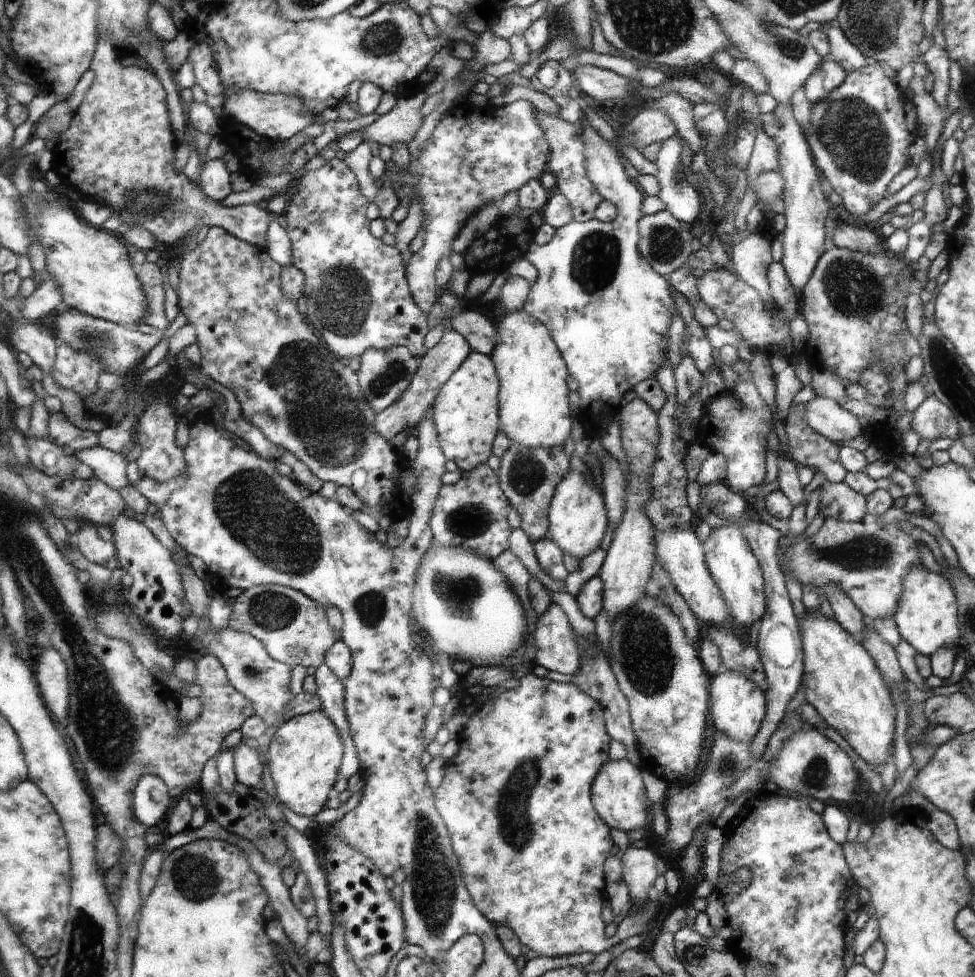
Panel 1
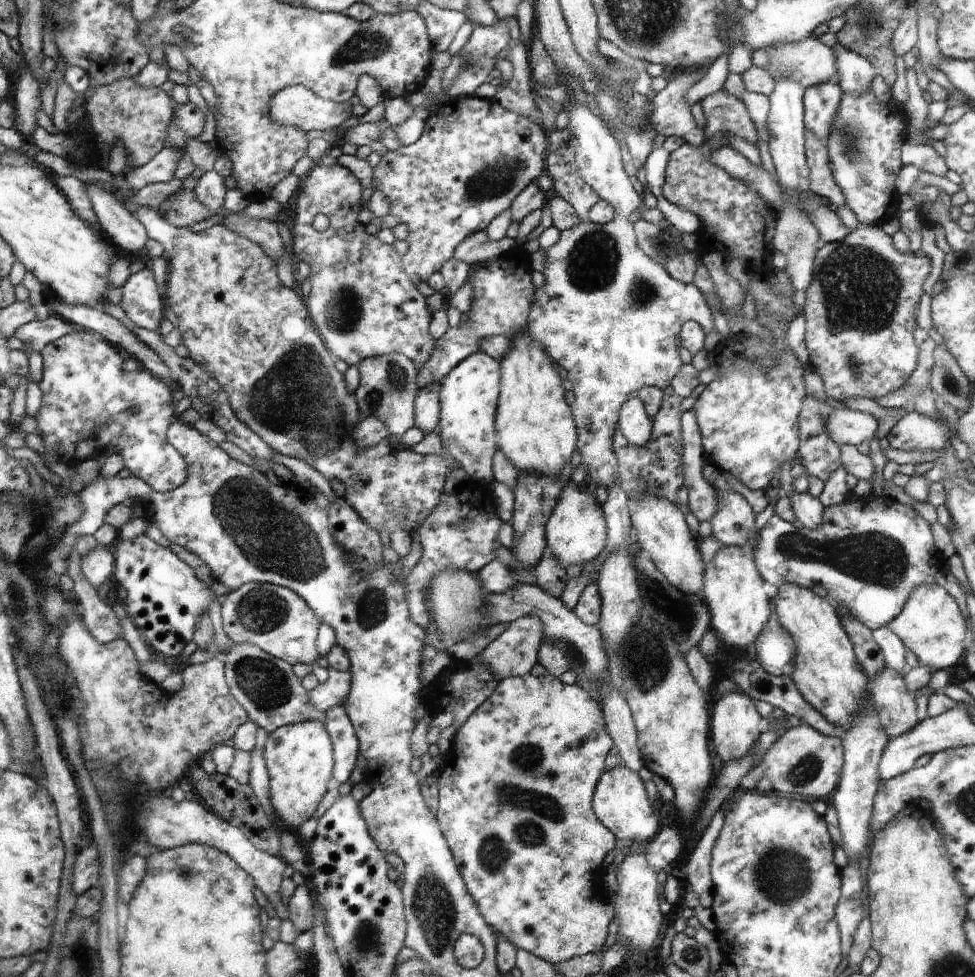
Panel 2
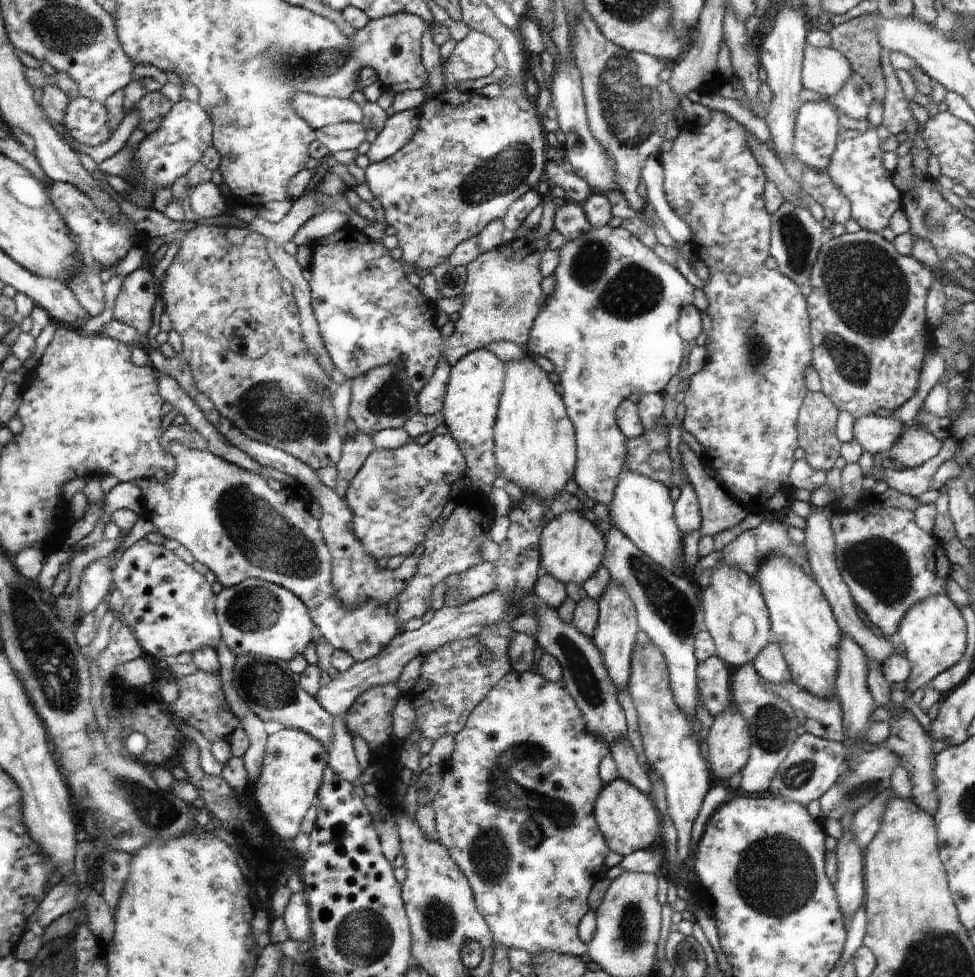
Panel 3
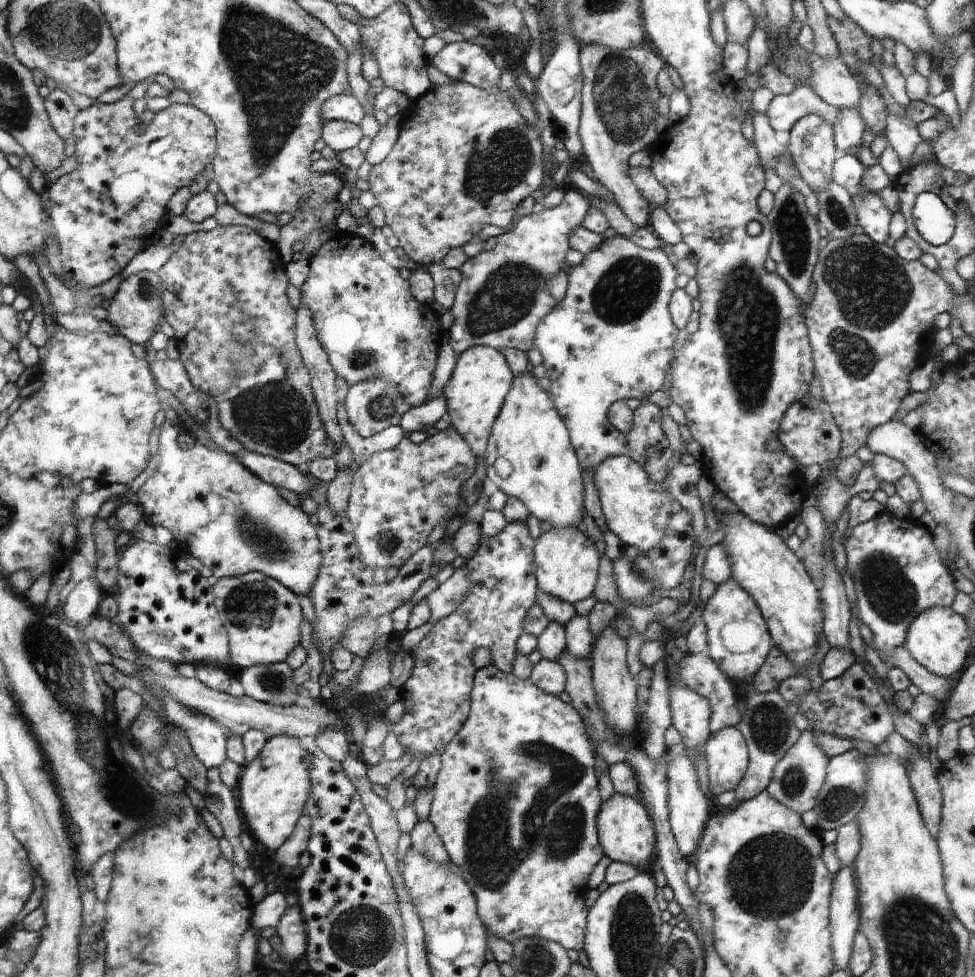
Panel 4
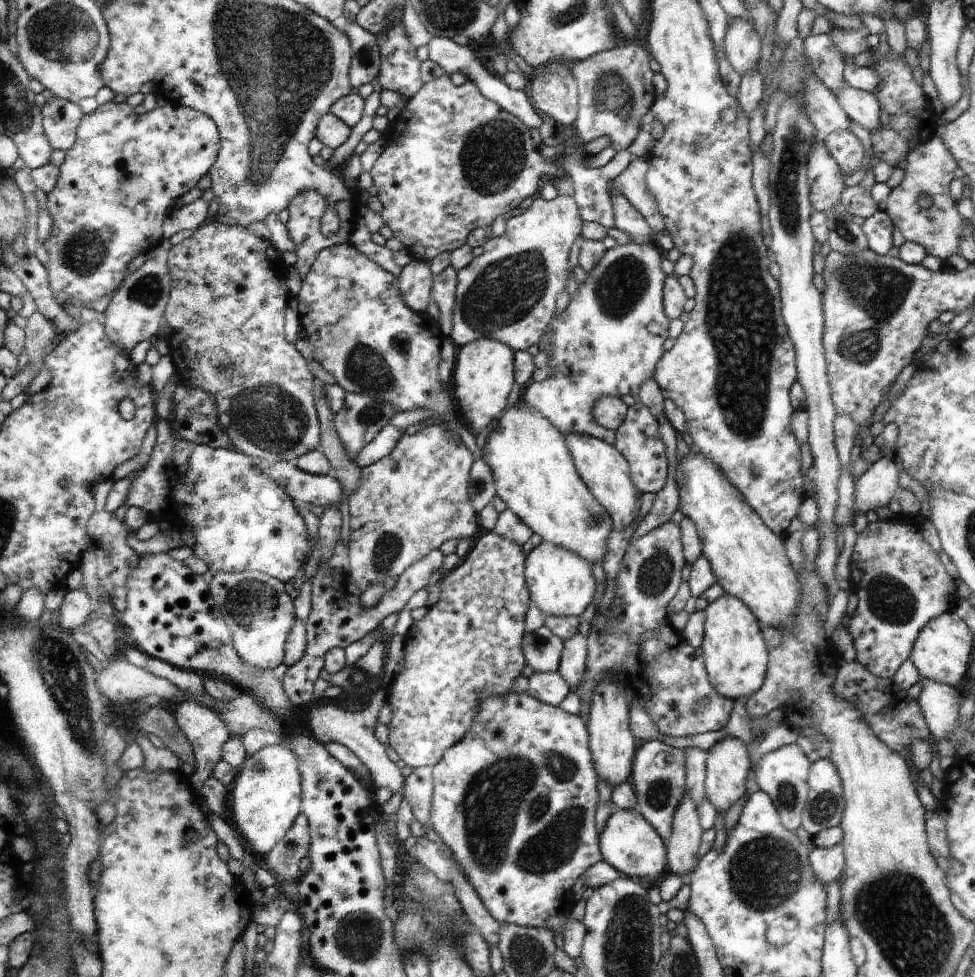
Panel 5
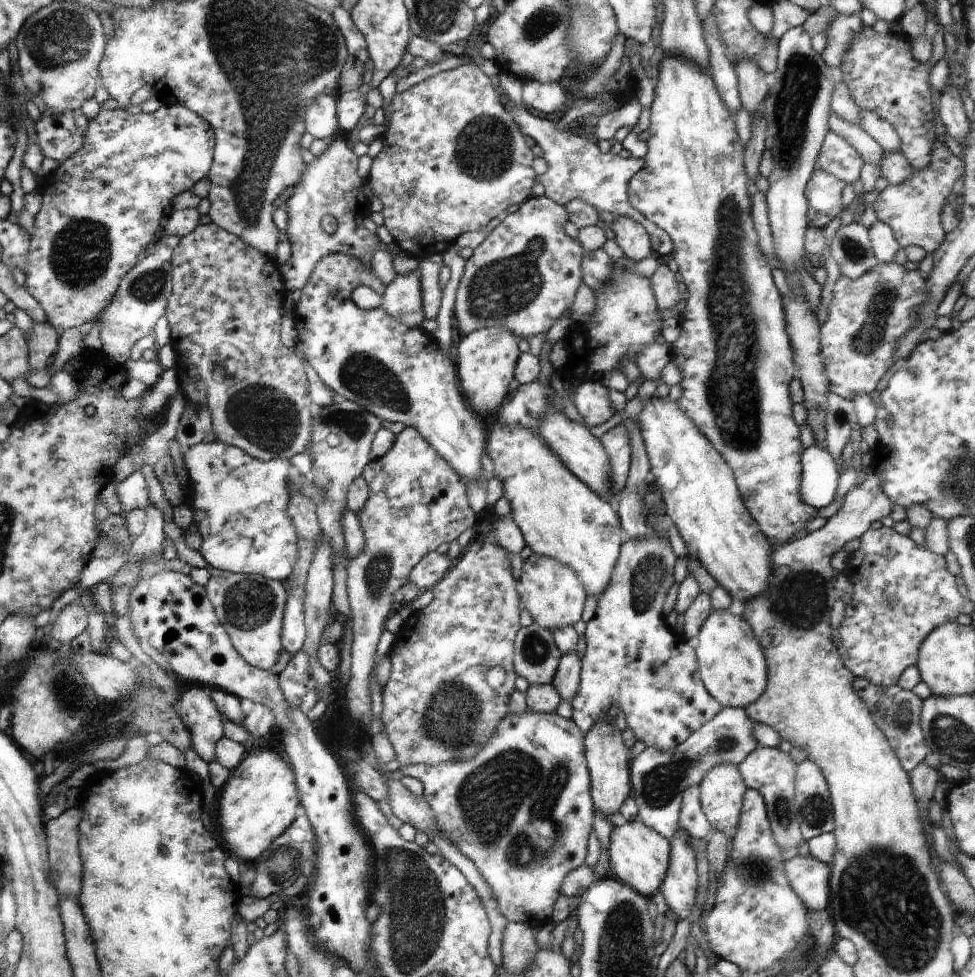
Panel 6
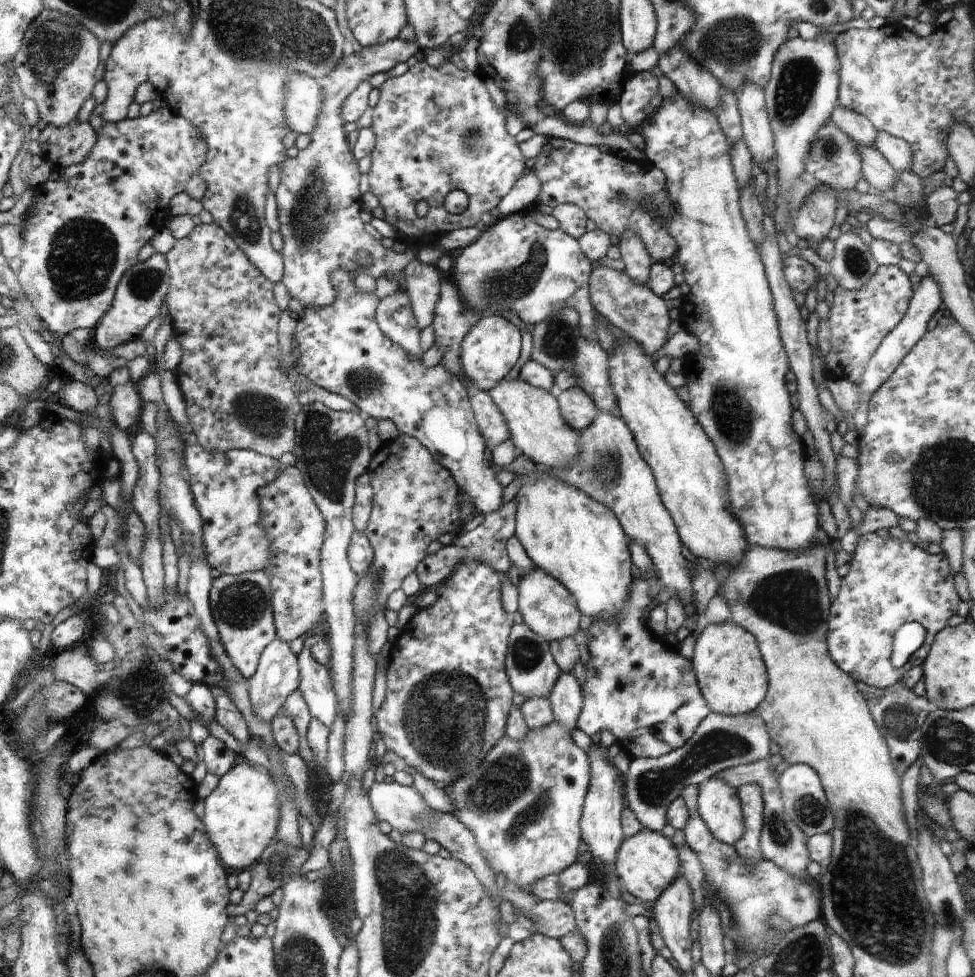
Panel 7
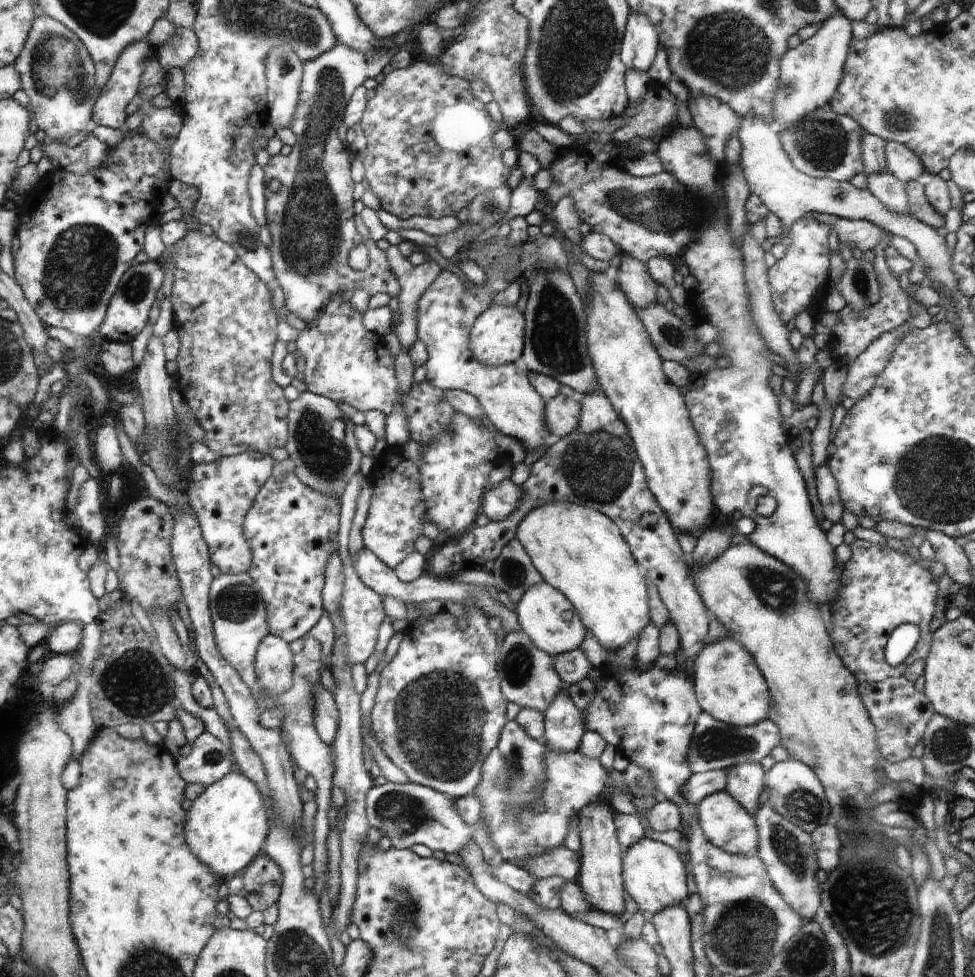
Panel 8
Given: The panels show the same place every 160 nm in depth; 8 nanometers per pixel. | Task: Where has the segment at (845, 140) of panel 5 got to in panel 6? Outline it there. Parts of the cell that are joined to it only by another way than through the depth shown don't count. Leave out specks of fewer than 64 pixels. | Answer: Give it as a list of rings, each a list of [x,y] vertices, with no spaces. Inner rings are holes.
[[[830,130],[826,133],[816,168],[833,174],[844,184],[852,184],[858,180],[864,163],[861,154],[841,136]]]

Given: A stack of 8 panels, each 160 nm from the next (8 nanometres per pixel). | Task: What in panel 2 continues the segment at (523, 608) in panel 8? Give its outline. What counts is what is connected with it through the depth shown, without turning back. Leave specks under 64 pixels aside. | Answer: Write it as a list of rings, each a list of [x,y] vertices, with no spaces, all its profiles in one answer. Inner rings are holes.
[[[565,484],[557,502],[557,507],[550,515],[549,524],[546,527],[549,539],[549,550],[551,556],[564,567],[570,564],[586,566],[592,562],[602,550],[606,540],[606,525],[600,506],[594,502],[594,498],[588,498],[588,494],[574,490],[572,486]]]

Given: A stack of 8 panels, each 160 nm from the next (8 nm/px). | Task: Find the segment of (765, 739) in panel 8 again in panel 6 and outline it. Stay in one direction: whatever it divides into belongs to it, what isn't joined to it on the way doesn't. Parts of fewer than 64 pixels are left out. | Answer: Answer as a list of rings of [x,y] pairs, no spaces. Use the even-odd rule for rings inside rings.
[[[724,707],[712,720],[703,724],[696,732],[688,736],[684,742],[678,744],[673,751],[661,751],[656,747],[646,747],[638,756],[634,757],[631,775],[633,776],[633,797],[638,807],[639,820],[650,828],[672,840],[675,832],[680,828],[679,814],[683,793],[688,787],[699,785],[704,775],[717,764],[724,761],[739,765],[750,752],[759,744],[754,738],[753,729],[756,723],[747,715],[745,708]]]

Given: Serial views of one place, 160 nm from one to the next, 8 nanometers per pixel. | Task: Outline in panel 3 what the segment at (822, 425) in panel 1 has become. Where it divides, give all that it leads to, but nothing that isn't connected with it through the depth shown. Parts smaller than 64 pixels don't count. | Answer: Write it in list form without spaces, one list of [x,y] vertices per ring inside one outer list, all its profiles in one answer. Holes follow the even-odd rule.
[[[874,413],[859,416],[851,423],[854,439],[866,452],[871,452],[873,455],[890,450],[906,428],[899,420],[877,416]]]

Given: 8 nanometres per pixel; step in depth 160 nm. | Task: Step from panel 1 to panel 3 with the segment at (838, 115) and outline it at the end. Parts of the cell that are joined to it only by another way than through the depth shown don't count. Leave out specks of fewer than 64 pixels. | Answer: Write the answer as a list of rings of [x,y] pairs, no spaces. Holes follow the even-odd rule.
[[[872,125],[861,132],[857,129],[840,129],[835,151],[832,153],[826,170],[832,182],[850,201],[851,219],[856,220],[862,229],[878,234],[889,226],[894,211],[901,208],[901,192],[892,182],[893,172],[884,167],[880,147],[884,132]]]

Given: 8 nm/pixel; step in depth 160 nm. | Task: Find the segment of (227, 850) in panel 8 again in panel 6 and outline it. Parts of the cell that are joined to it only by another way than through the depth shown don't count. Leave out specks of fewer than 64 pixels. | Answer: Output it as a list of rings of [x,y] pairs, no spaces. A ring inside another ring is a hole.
[[[260,750],[253,756],[246,754],[231,772],[226,786],[217,793],[215,819],[222,830],[224,846],[232,852],[232,857],[248,862],[256,860],[294,822],[300,794],[293,767],[284,754],[275,750]]]

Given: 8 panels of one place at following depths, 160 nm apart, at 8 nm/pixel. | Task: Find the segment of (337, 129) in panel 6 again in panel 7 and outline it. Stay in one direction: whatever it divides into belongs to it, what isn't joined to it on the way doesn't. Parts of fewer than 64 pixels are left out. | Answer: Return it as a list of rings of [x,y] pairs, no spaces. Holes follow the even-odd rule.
[[[295,75],[289,80],[284,113],[290,130],[298,134],[311,133],[322,107],[323,90],[315,79]]]

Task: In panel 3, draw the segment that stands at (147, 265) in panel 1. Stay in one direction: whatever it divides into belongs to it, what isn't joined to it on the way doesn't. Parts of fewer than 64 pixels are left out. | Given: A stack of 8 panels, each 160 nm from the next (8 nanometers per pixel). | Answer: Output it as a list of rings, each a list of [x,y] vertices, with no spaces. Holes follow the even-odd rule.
[[[144,266],[127,274],[116,298],[114,319],[147,333],[156,302],[156,282]]]

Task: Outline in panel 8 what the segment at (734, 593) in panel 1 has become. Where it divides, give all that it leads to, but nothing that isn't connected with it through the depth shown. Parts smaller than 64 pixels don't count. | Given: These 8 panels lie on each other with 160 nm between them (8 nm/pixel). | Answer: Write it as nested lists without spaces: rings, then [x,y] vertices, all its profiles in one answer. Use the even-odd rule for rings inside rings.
[[[727,634],[714,642],[706,642],[693,661],[695,697],[701,709],[710,714],[712,718],[736,726],[750,726],[756,721],[767,718],[771,698],[766,679],[750,651],[746,650],[737,640]]]

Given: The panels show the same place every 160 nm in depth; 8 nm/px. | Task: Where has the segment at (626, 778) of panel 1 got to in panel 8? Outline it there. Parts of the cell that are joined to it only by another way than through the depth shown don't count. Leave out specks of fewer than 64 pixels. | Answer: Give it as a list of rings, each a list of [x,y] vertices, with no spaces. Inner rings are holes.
[[[642,837],[626,851],[624,872],[626,892],[634,898],[640,910],[656,914],[663,908],[681,903],[688,898],[687,873],[682,859],[673,847],[647,837]]]

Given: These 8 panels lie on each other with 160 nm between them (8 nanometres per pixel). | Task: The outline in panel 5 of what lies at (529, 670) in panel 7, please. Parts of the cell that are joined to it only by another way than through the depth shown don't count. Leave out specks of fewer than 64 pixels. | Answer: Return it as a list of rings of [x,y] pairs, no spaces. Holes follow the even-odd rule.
[[[545,624],[533,631],[526,631],[522,640],[525,649],[525,664],[534,672],[559,671],[564,641]]]

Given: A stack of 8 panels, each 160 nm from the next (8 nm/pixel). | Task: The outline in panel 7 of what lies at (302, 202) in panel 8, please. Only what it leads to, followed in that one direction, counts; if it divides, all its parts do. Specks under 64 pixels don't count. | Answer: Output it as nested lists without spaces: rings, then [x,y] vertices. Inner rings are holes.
[[[400,38],[376,47],[364,47],[352,55],[343,56],[341,64],[334,71],[316,79],[323,90],[323,107],[310,133],[312,142],[306,149],[299,151],[296,157],[290,157],[280,164],[280,185],[275,195],[279,232],[284,241],[281,251],[285,272],[281,281],[291,298],[300,300],[304,310],[325,307],[337,299],[332,274],[334,270],[346,267],[357,275],[360,266],[355,260],[356,250],[363,250],[369,257],[369,263],[362,269],[364,272],[375,279],[390,274],[397,282],[410,261],[417,258],[417,250],[412,245],[408,244],[404,251],[387,249],[366,232],[367,226],[360,220],[362,194],[358,188],[359,162],[352,156],[352,150],[346,142],[341,108],[345,98],[358,84],[378,72],[388,73],[393,66],[406,62],[421,49],[416,41],[408,42]]]

